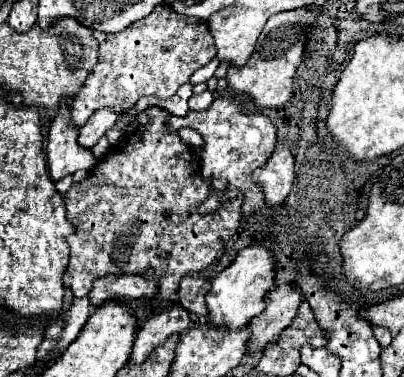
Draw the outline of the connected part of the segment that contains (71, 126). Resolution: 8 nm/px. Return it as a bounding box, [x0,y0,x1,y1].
[46,100,96,182]

